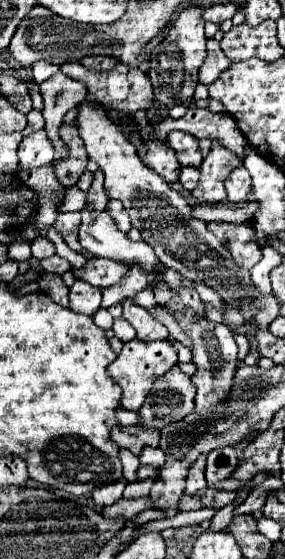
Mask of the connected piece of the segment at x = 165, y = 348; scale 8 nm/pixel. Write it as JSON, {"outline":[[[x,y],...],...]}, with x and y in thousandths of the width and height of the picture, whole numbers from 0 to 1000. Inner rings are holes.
{"outline":[[[474,605],[474,608],[446,612],[446,615],[432,619],[425,633],[375,655],[382,669],[396,673],[396,680],[404,680],[404,683],[425,691],[425,698],[432,698],[432,705],[425,705],[425,726],[432,726],[439,733],[481,737],[481,733],[502,726],[502,719],[509,719],[509,712],[516,712],[516,705],[523,705],[537,683],[544,683],[565,669],[579,669],[593,658],[607,658],[614,648],[621,648],[621,630],[607,626],[607,619],[600,619],[586,608],[544,608],[544,612],[509,615],[509,612],[495,612],[495,608]]]}

